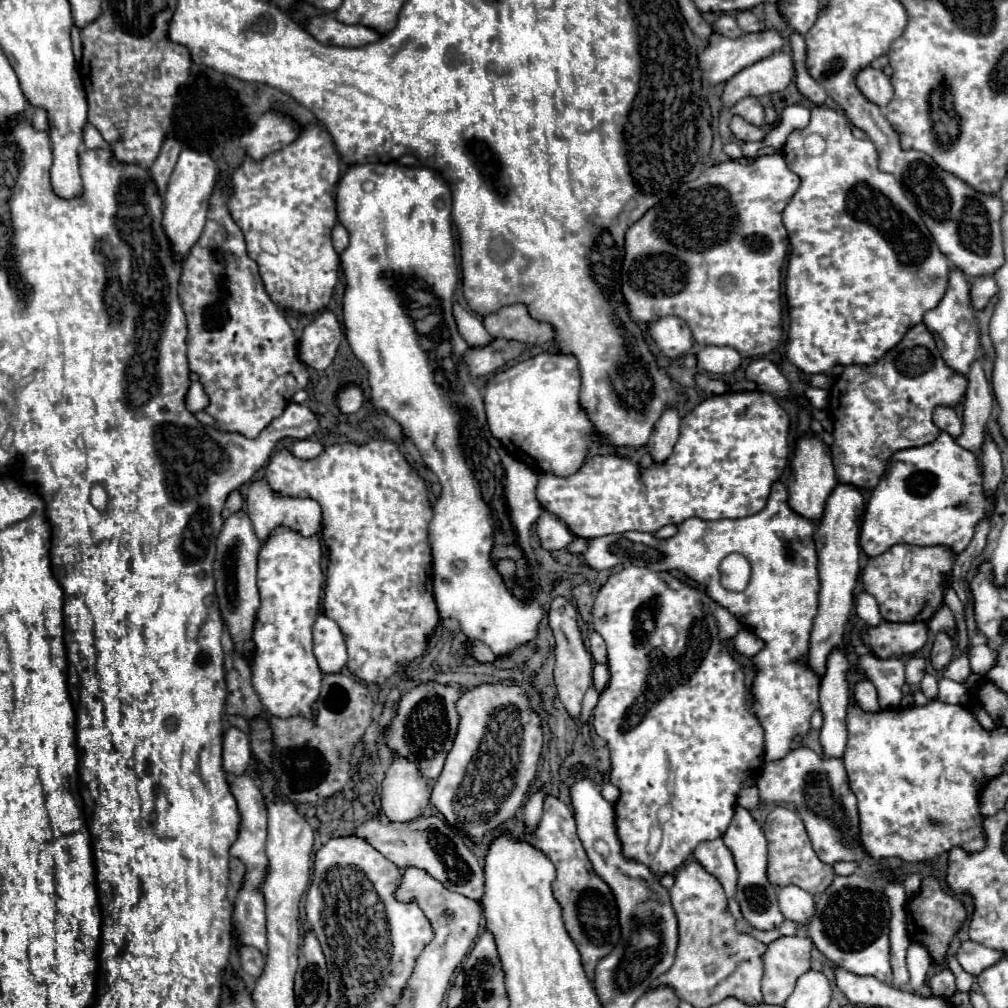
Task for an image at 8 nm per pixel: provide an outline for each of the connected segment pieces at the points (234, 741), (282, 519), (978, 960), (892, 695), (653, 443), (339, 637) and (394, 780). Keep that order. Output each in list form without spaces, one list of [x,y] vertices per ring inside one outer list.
[[[231,727],[223,735],[223,769],[231,775],[241,775],[247,771],[251,761],[249,733],[239,727]]]
[[[255,481],[249,487],[247,495],[247,515],[253,523],[253,529],[263,543],[263,537],[271,533],[271,529],[279,529],[279,525],[287,525],[287,529],[295,529],[303,533],[303,537],[313,537],[321,531],[321,507],[313,499],[295,499],[295,497],[275,497],[265,481]]]
[[[965,941],[961,943],[959,951],[957,951],[957,961],[961,963],[961,967],[971,973],[971,975],[979,975],[985,967],[997,963],[1001,957],[999,951],[989,949],[985,945],[979,945],[975,941]]]
[[[875,655],[859,657],[859,671],[863,671],[869,681],[877,687],[881,709],[899,707],[903,699],[903,683],[905,683],[905,661],[901,657],[879,659]]]
[[[667,409],[663,417],[657,421],[647,443],[647,451],[653,457],[653,463],[659,465],[659,461],[667,461],[667,457],[671,457],[675,441],[679,437],[679,423],[681,419],[675,409]]]
[[[319,615],[313,625],[313,645],[319,667],[325,675],[339,673],[347,663],[347,649],[341,629],[335,621],[325,615]]]
[[[393,757],[381,795],[381,809],[389,821],[411,821],[423,815],[429,801],[429,787],[417,767],[401,757]]]

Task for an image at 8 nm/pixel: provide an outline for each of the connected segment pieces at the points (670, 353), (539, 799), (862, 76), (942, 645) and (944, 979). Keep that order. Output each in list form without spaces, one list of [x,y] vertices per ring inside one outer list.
[[[679,317],[657,319],[655,323],[651,323],[649,333],[655,339],[655,343],[659,345],[659,349],[671,359],[685,355],[693,345],[691,329]]]
[[[541,787],[539,791],[535,791],[535,793],[529,797],[527,805],[525,805],[525,825],[527,825],[525,833],[527,833],[527,835],[529,835],[531,831],[535,831],[537,823],[539,823],[539,819],[541,819],[543,801],[545,801],[545,787]]]
[[[865,67],[859,75],[857,75],[857,87],[861,89],[861,93],[875,105],[885,107],[891,99],[893,99],[893,85],[891,79],[883,73],[877,71],[873,67]]]
[[[939,631],[931,649],[931,665],[935,669],[945,669],[953,657],[953,637],[947,631]]]
[[[945,969],[945,971],[939,971],[937,975],[933,975],[929,979],[929,985],[931,985],[931,991],[935,993],[935,997],[949,999],[951,993],[955,991],[955,977],[949,969]]]

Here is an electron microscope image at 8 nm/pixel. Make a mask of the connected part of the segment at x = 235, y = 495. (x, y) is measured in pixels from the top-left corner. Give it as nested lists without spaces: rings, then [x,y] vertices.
[[[233,491],[233,493],[227,497],[225,509],[223,509],[223,517],[229,517],[229,515],[233,515],[233,513],[241,511],[241,509],[243,509],[243,505],[245,505],[245,501],[243,501],[241,493],[239,493],[239,491]]]

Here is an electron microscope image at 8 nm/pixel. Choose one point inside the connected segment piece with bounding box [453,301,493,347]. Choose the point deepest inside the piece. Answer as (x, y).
(471, 329)

